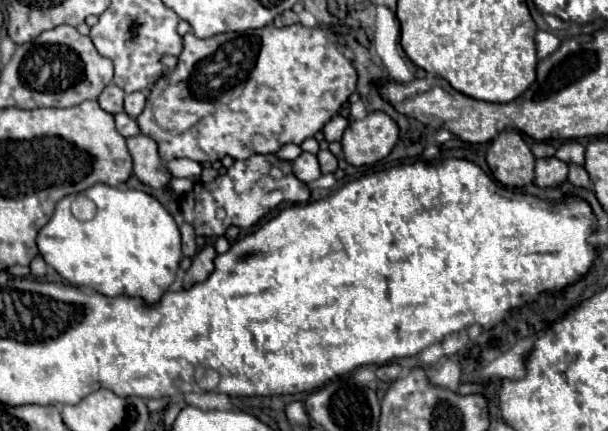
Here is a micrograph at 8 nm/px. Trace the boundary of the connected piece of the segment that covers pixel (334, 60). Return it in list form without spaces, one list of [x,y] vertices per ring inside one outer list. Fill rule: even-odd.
[[[268,24],[264,28],[258,28],[258,30],[246,30],[242,34],[238,32],[230,32],[230,34],[216,34],[212,38],[196,38],[192,32],[188,32],[184,36],[184,50],[182,54],[178,56],[178,66],[174,70],[168,70],[156,84],[154,88],[150,90],[148,94],[148,100],[146,100],[146,108],[144,112],[136,118],[142,134],[150,136],[156,140],[158,144],[158,152],[160,152],[160,158],[164,162],[168,160],[174,160],[174,158],[190,158],[190,160],[196,160],[200,164],[204,162],[216,162],[216,160],[222,160],[226,154],[232,156],[234,160],[246,160],[248,156],[252,154],[274,154],[278,152],[284,144],[302,144],[306,138],[314,136],[318,130],[322,130],[322,126],[340,110],[340,106],[350,98],[350,94],[356,90],[356,82],[358,82],[358,74],[356,74],[356,68],[354,64],[338,50],[338,42],[336,40],[330,40],[328,34],[334,34],[334,36],[344,36],[348,34],[348,28],[346,26],[316,26],[316,28],[306,28],[302,24],[292,24],[292,26],[286,26],[286,28],[276,28],[274,24]],[[220,144],[226,144],[224,148],[220,148]]]

